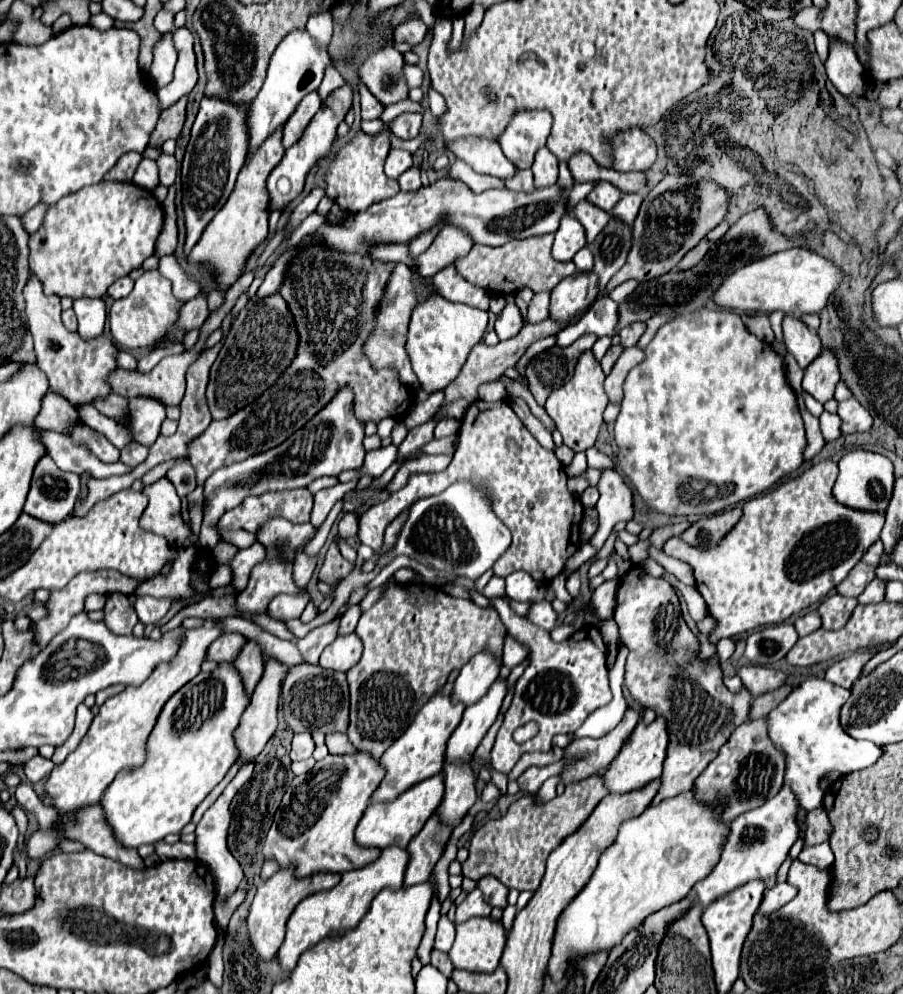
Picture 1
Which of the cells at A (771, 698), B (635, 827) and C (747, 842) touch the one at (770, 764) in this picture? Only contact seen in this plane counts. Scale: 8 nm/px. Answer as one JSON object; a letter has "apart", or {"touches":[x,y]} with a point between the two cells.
{"A":{"touches":[757,718]},"B":{"touches":[701,799]},"C":{"touches":[759,805]}}

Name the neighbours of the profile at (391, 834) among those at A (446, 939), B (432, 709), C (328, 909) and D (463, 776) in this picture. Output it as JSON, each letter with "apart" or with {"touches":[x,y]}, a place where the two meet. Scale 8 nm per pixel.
{"A":"apart","B":{"touches":[407,789]},"C":{"touches":[393,846]},"D":{"touches":[443,792]}}

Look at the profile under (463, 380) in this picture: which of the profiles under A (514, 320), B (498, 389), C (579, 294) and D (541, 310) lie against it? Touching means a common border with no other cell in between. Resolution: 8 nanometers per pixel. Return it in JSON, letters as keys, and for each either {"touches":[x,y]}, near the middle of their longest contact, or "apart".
{"A":{"touches":[513,335]},"B":{"touches":[483,383]},"C":{"touches":[570,318]},"D":{"touches":[537,322]}}

